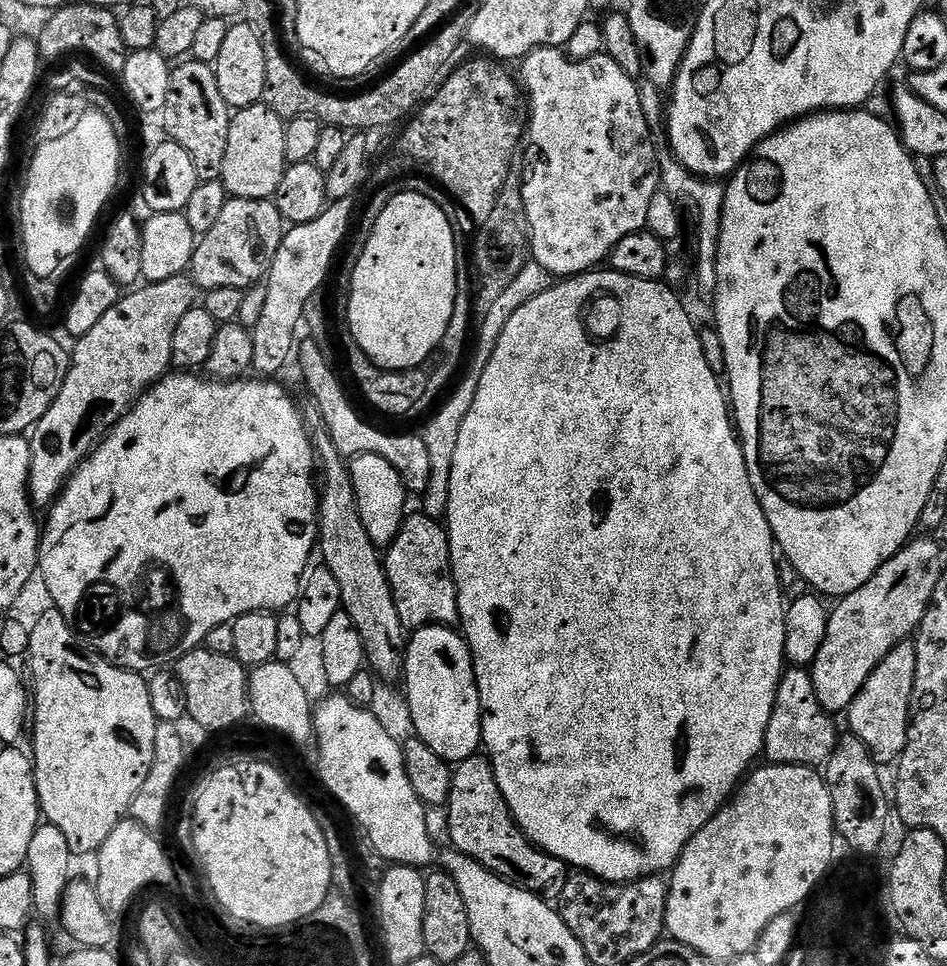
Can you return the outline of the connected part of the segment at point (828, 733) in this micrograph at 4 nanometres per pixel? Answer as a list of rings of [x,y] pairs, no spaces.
[[[792,666],[780,677],[770,726],[766,730],[763,755],[773,764],[802,764],[805,768],[823,766],[838,741],[833,717],[818,702],[811,675],[803,667]]]

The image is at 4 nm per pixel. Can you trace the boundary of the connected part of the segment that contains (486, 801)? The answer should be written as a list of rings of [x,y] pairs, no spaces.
[[[473,758],[455,769],[452,778],[452,795],[446,801],[448,808],[448,836],[461,852],[461,857],[481,864],[504,880],[534,892],[549,902],[559,901],[570,875],[569,865],[549,852],[537,848],[520,831],[511,810],[500,793],[496,774],[487,759]]]

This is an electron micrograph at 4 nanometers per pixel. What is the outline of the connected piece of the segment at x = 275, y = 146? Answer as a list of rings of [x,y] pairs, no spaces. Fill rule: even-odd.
[[[263,102],[239,109],[230,122],[230,138],[226,138],[226,163],[220,175],[229,197],[272,200],[288,165],[285,120]]]

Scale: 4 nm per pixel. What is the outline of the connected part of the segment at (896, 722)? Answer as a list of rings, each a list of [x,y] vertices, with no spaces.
[[[900,644],[870,674],[864,688],[849,706],[846,719],[851,735],[857,736],[869,749],[880,766],[899,761],[908,741],[908,721],[912,715],[912,691],[916,681],[916,645]]]

